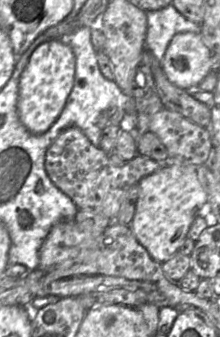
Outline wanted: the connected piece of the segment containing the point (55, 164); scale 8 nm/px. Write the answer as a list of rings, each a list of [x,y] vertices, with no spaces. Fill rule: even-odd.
[[[78,127],[64,130],[47,151],[45,168],[52,182],[68,195],[78,209],[94,209],[102,212],[112,222],[116,221],[121,205],[131,187],[141,179],[157,172],[163,163],[137,154],[122,167],[115,166],[109,154],[93,145]]]

